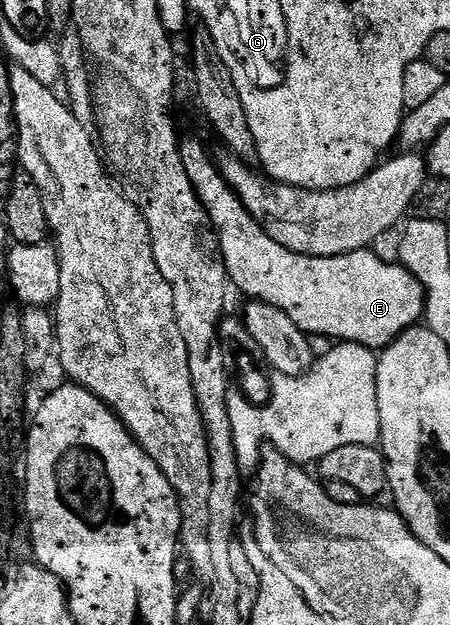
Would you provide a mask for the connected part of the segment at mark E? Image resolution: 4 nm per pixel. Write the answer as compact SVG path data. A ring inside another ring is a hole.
M184 137L181 142L185 172L189 172L189 180L195 186L195 191L202 204L206 217L215 225L219 233L219 250L221 261L227 268L227 277L248 299L264 302L273 308L281 308L308 336L319 338L335 338L336 343L352 342L376 352L382 352L393 345L397 339L413 326L420 325L426 308L426 292L419 278L398 261L386 262L378 258L374 249L349 252L345 256L332 258L314 258L301 256L297 252L289 252L289 248L281 248L273 236L269 236L249 216L245 204L235 195L230 184L223 178L216 159L211 159L209 151L203 147L199 138Z

